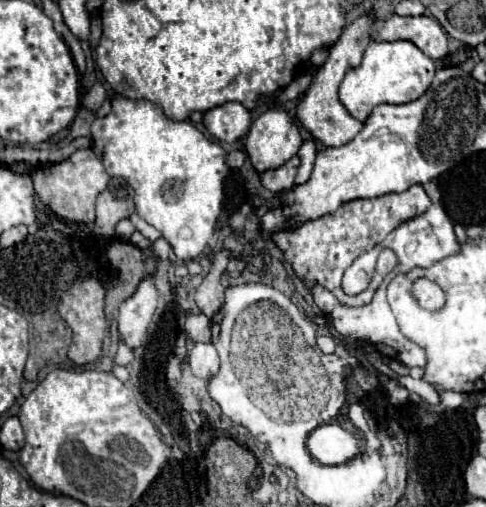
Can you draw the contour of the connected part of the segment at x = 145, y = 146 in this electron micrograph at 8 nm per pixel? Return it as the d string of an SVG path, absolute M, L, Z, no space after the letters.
M115 96L111 104L113 110L109 112L109 116L95 118L91 124L95 154L105 162L105 170L109 176L121 176L127 178L127 182L131 182L135 190L137 214L149 224L153 224L165 240L169 240L175 256L187 262L189 274L201 274L201 264L197 264L195 258L205 250L209 238L213 236L215 222L221 212L223 182L229 172L225 164L227 152L221 148L219 142L207 140L189 120L171 120L169 116L165 116L161 106L153 102Z

